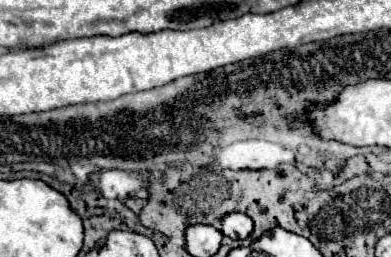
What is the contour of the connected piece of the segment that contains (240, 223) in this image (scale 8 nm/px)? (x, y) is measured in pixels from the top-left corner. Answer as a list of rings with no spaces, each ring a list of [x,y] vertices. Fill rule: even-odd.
[[[228,213],[222,219],[220,233],[230,239],[246,239],[252,233],[252,219],[244,213]]]

